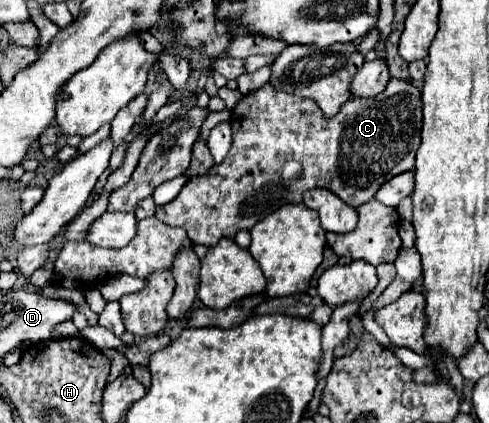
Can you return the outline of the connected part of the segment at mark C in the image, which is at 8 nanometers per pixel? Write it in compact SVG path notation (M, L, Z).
M391 79L385 87L383 93L379 93L377 97L371 97L371 99L351 99L347 103L341 105L341 111L331 117L331 119L323 119L321 113L319 113L319 107L313 103L313 101L307 101L303 97L297 97L297 95L287 95L283 91L277 91L273 89L269 83L259 89L259 91L253 91L249 95L245 95L237 105L235 109L231 111L231 129L233 129L233 145L231 145L231 151L227 153L227 157L223 159L223 163L219 165L213 165L211 167L211 173L207 177L193 177L185 183L185 187L181 189L181 193L175 197L175 201L163 205L163 207L157 207L157 213L155 217L159 221L163 221L165 225L171 225L171 227L181 227L187 231L187 237L193 241L193 243L199 243L199 245L205 245L205 247L215 247L223 237L227 239L233 239L241 229L243 231L251 231L257 221L261 221L265 215L277 211L281 205L287 205L287 203L303 203L303 193L307 189L315 189L315 187L323 187L323 189L329 189L331 193L335 193L337 197L341 197L347 205L351 207L359 207L363 205L365 201L373 199L373 195L377 193L377 189L393 179L395 175L399 173L405 173L405 171L411 171L415 167L415 153L419 149L419 129L421 129L421 89L415 87L413 83L409 81L401 81L401 79Z

